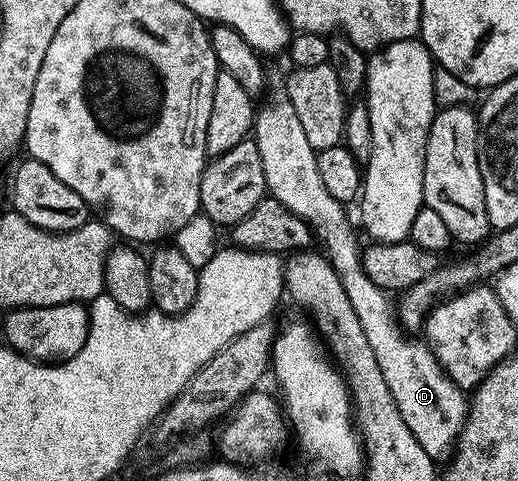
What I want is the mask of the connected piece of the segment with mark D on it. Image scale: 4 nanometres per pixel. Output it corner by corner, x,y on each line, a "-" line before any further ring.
279,87
269,93
266,94
267,102
258,106
253,126
253,140
257,143
257,151
261,151
261,163
265,167
267,192
289,207
293,215
306,221
317,241
324,245
325,256
335,268
353,311
357,311
357,319
361,319
365,339
369,339
369,347
373,347
373,355
377,355
381,375
385,375
385,383
393,394
393,403
397,403
397,411
401,411
401,419
405,419
405,427
409,427
409,431
413,431
413,439
425,447
425,455
437,463
442,462
442,457
443,460
450,458
467,421
468,394
449,380
428,345
420,338
418,341
415,338
418,336
405,331
399,324
396,302
387,290
377,287
377,283
365,275
361,244
355,238
355,229
343,210
346,209
344,202
333,199
325,183
321,183
315,158
317,150
311,146
305,130
301,128
297,111
293,111
293,103
289,103
286,88

